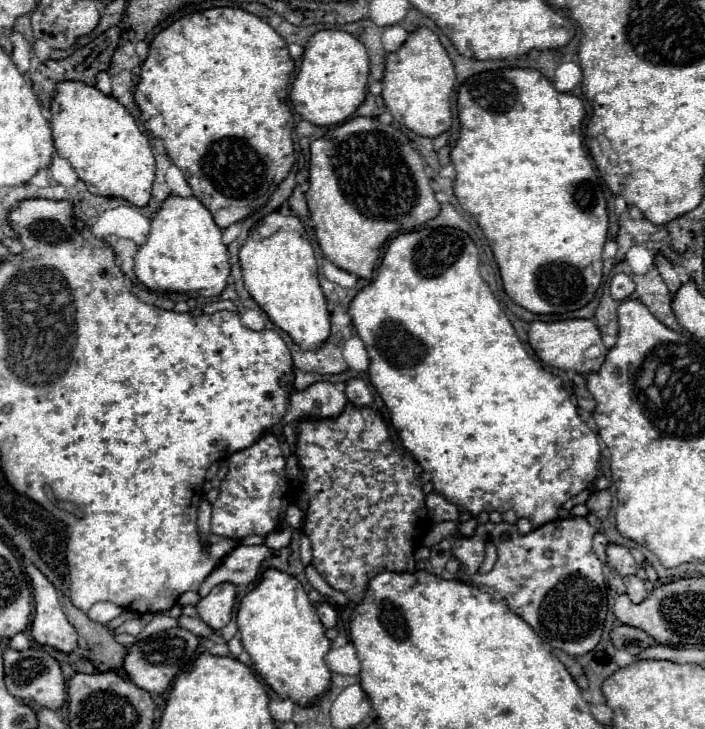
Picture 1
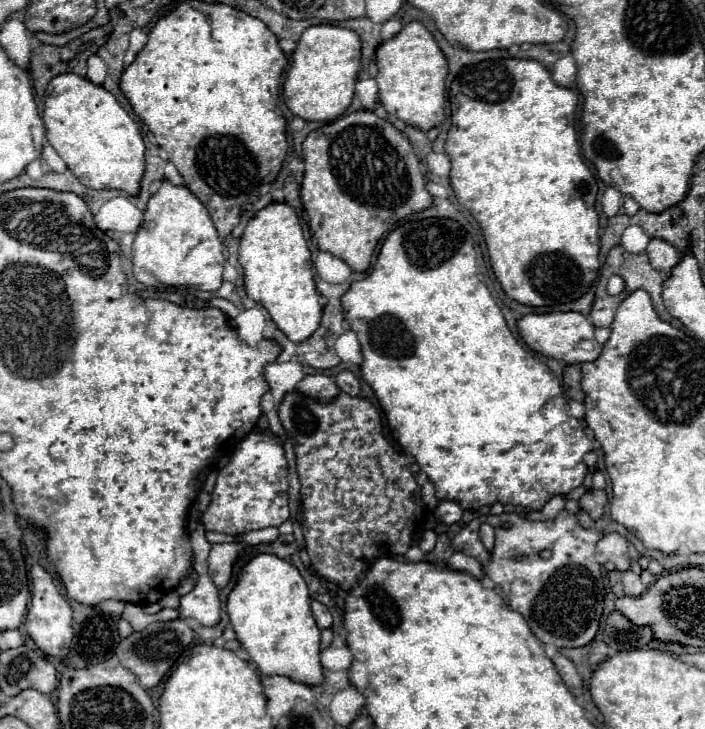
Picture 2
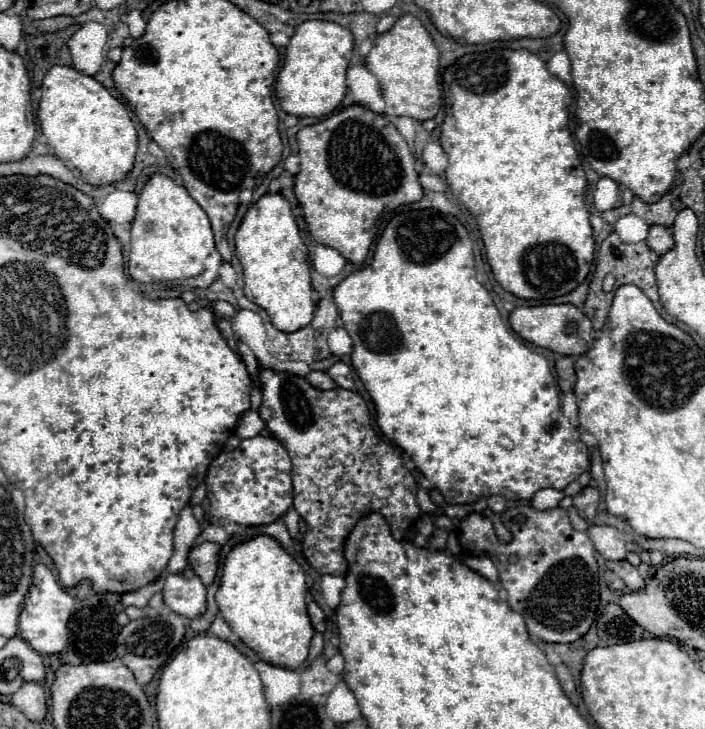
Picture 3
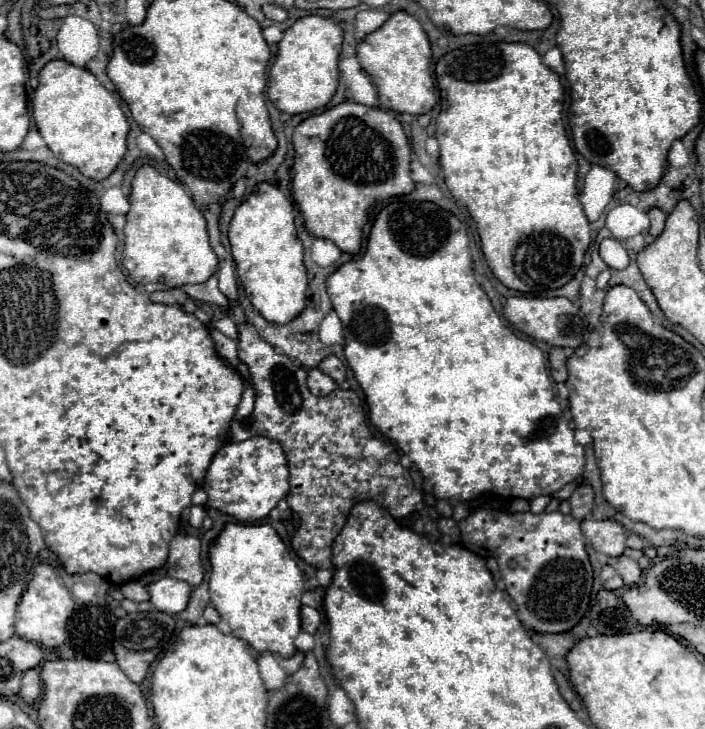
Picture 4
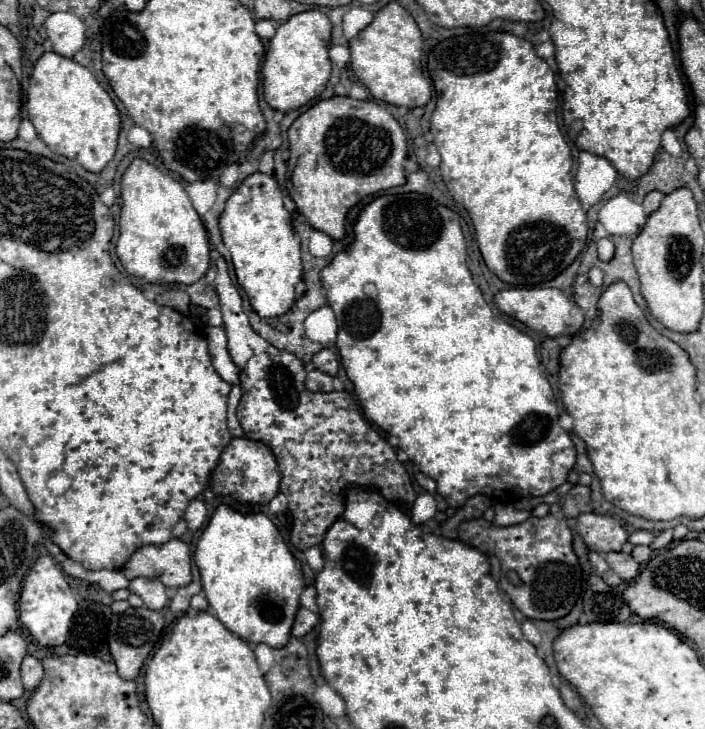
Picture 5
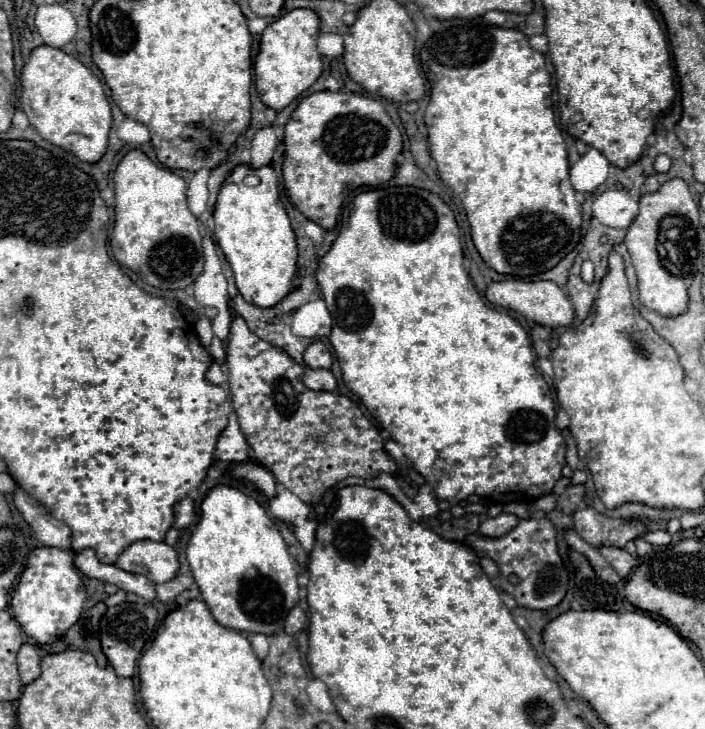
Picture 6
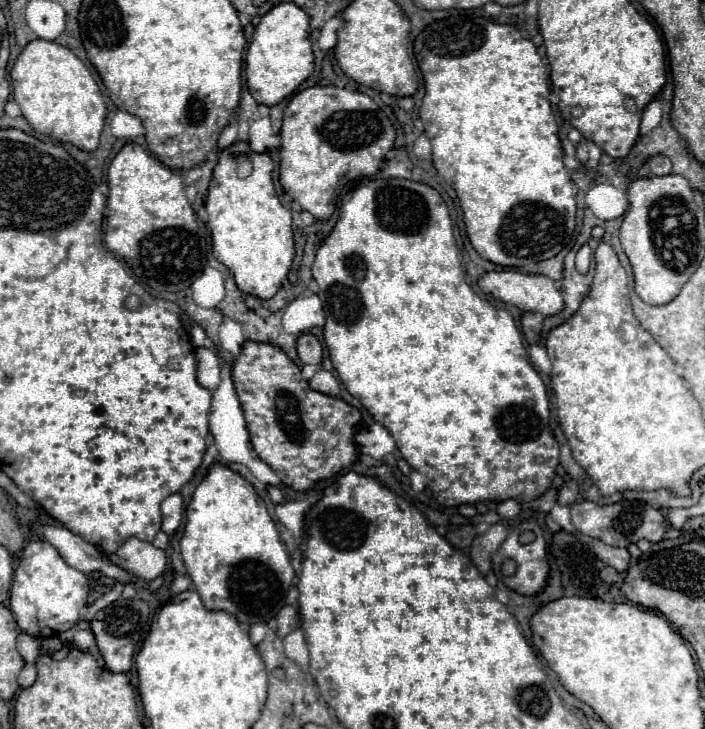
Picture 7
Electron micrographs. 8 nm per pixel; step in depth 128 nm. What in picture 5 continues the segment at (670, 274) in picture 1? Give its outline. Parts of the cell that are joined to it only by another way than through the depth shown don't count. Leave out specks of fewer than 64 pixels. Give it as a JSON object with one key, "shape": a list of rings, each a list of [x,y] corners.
{"shape":[[[652,190],[652,192],[648,192],[646,194],[646,198],[644,198],[644,202],[642,202],[642,206],[644,206],[644,212],[648,214],[648,212],[654,212],[658,206],[660,206],[660,200],[662,200],[662,192],[658,192],[658,190]]]}

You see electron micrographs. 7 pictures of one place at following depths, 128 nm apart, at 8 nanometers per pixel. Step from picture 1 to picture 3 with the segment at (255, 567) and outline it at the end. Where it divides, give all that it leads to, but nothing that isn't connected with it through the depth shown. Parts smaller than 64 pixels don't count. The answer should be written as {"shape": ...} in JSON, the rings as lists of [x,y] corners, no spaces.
{"shape":[[[202,542],[198,546],[192,546],[188,552],[188,566],[194,570],[194,574],[202,580],[204,586],[210,586],[216,576],[218,552],[220,546],[212,542]]]}

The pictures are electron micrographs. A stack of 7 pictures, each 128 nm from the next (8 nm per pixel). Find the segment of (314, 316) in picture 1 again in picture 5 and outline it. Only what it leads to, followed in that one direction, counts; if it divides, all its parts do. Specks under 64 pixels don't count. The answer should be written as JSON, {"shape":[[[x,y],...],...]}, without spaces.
{"shape":[[[250,174],[226,200],[220,216],[224,246],[230,250],[236,280],[246,292],[250,306],[258,316],[280,316],[296,302],[294,284],[300,282],[300,236],[292,228],[290,212],[282,204],[278,182],[270,174]]]}

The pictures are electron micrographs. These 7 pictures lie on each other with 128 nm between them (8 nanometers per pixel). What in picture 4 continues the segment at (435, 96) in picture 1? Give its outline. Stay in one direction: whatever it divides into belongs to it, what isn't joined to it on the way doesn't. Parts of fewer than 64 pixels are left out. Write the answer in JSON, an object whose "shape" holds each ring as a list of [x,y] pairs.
{"shape":[[[402,10],[394,12],[378,30],[370,32],[360,44],[356,58],[362,70],[372,78],[378,88],[378,104],[384,110],[408,112],[412,116],[432,110],[436,104],[434,80],[430,74],[430,42],[418,20]]]}

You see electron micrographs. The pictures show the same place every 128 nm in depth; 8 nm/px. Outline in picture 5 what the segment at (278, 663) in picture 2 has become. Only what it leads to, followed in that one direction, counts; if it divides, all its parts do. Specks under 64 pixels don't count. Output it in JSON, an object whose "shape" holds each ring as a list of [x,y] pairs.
{"shape":[[[220,504],[214,514],[210,516],[208,526],[204,528],[196,550],[194,562],[200,570],[202,590],[210,604],[212,614],[234,634],[240,638],[258,644],[264,642],[272,648],[282,648],[290,638],[290,628],[294,614],[300,606],[298,598],[304,590],[304,576],[302,570],[296,566],[296,560],[286,546],[284,538],[280,536],[278,528],[272,524],[268,516],[262,512],[240,512],[228,504]]]}

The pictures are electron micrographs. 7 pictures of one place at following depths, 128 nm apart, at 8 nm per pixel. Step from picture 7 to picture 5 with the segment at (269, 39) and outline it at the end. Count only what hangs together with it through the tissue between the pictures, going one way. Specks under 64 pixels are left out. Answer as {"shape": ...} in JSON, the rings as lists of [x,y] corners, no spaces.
{"shape":[[[306,10],[290,16],[276,28],[276,34],[268,42],[268,52],[262,62],[262,92],[264,100],[280,112],[290,112],[314,100],[330,78],[330,44],[332,24],[320,10]]]}

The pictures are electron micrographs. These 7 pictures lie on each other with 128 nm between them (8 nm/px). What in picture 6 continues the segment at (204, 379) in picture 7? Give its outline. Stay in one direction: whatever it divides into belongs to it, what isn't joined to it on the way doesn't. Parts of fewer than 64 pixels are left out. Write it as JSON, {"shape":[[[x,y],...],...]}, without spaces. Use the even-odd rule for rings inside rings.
{"shape":[[[200,318],[200,320],[196,322],[196,334],[198,334],[198,338],[200,338],[200,344],[202,344],[204,348],[208,348],[208,346],[210,346],[210,340],[214,338],[214,332],[212,332],[212,326],[210,326],[210,320],[208,320],[208,318]],[[216,360],[210,362],[210,366],[208,366],[208,370],[206,370],[206,380],[208,380],[210,384],[218,384],[218,386],[222,386],[222,384],[226,382],[224,368],[222,368]]]}

